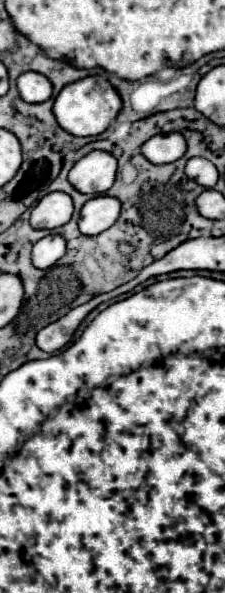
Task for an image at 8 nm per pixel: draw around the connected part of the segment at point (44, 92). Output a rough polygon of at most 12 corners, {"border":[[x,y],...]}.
{"border":[[35,71],[17,79],[21,99],[43,103],[53,93],[45,75]]}

